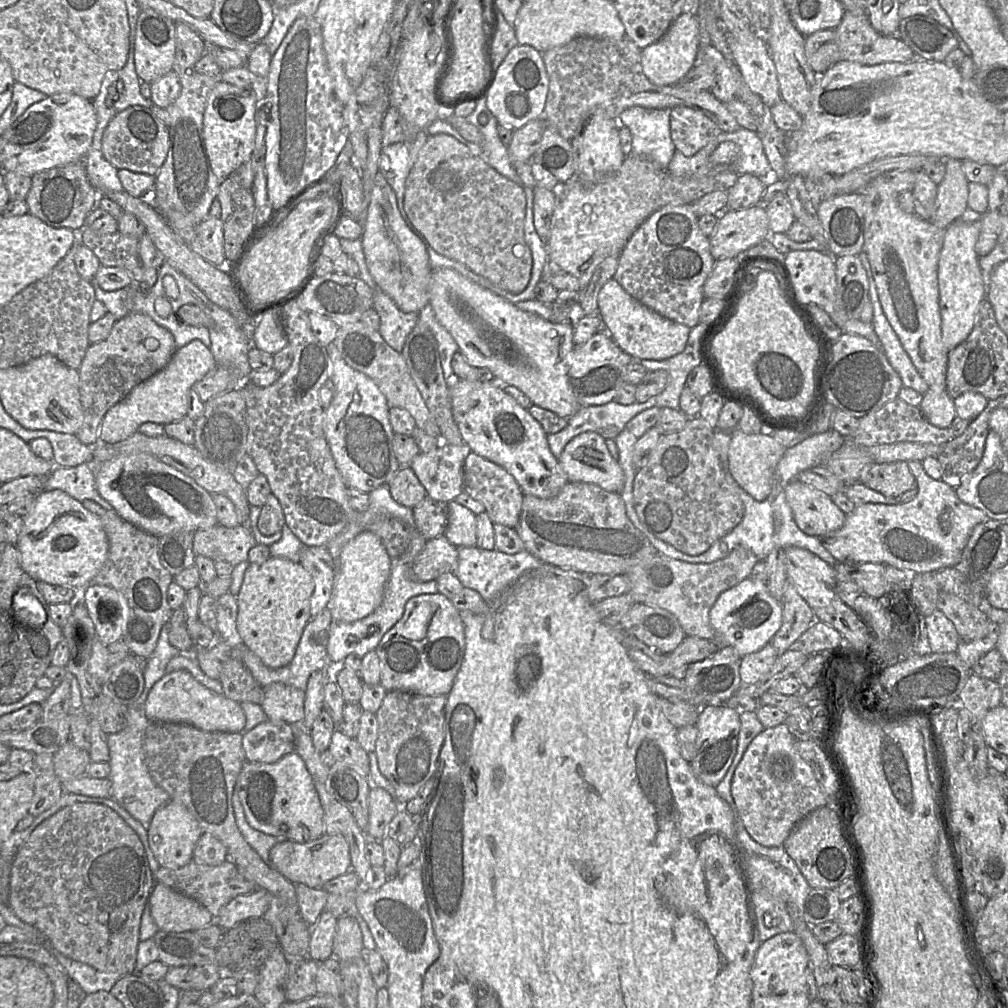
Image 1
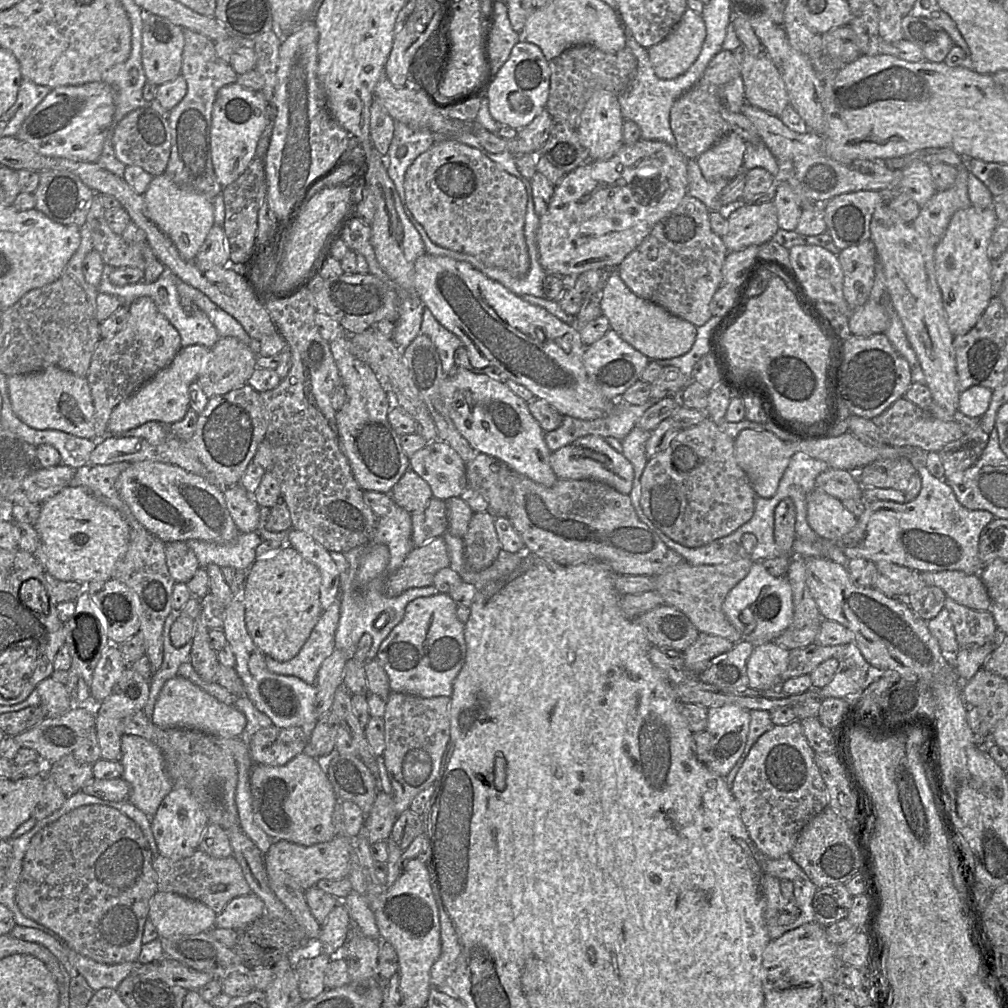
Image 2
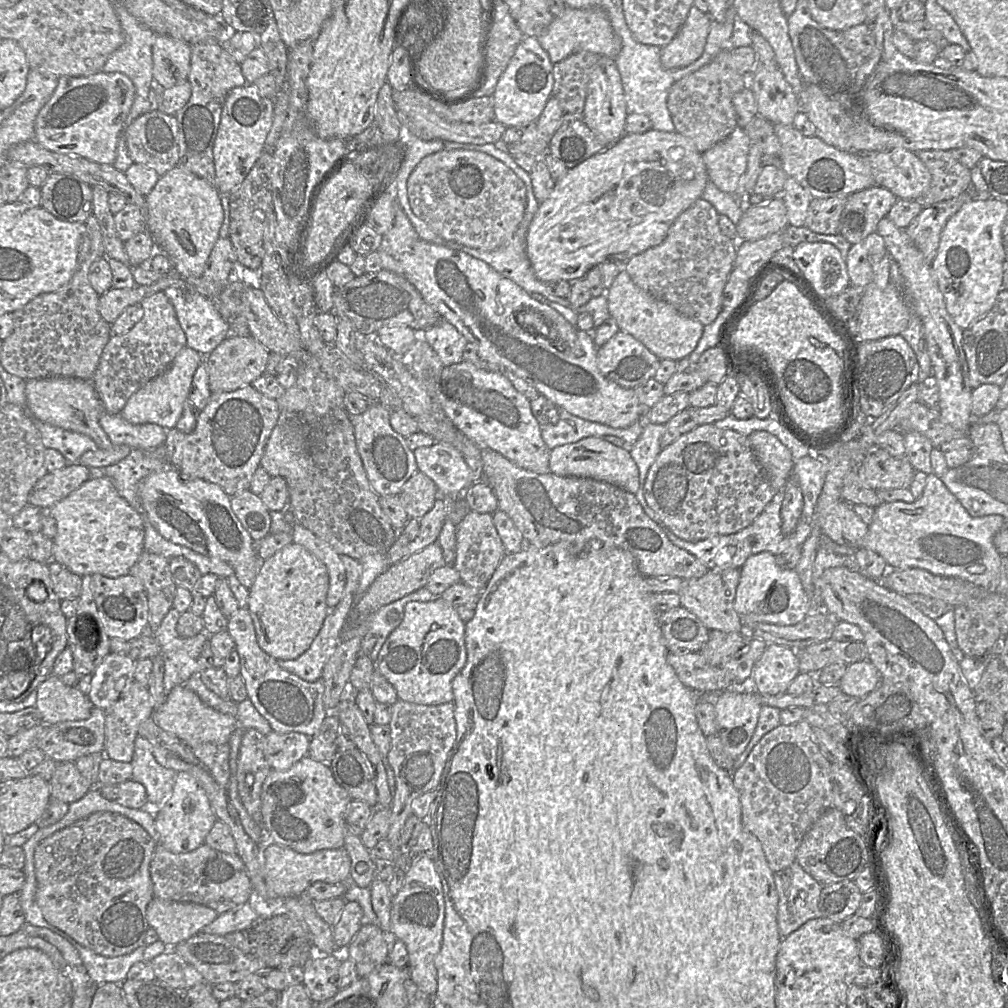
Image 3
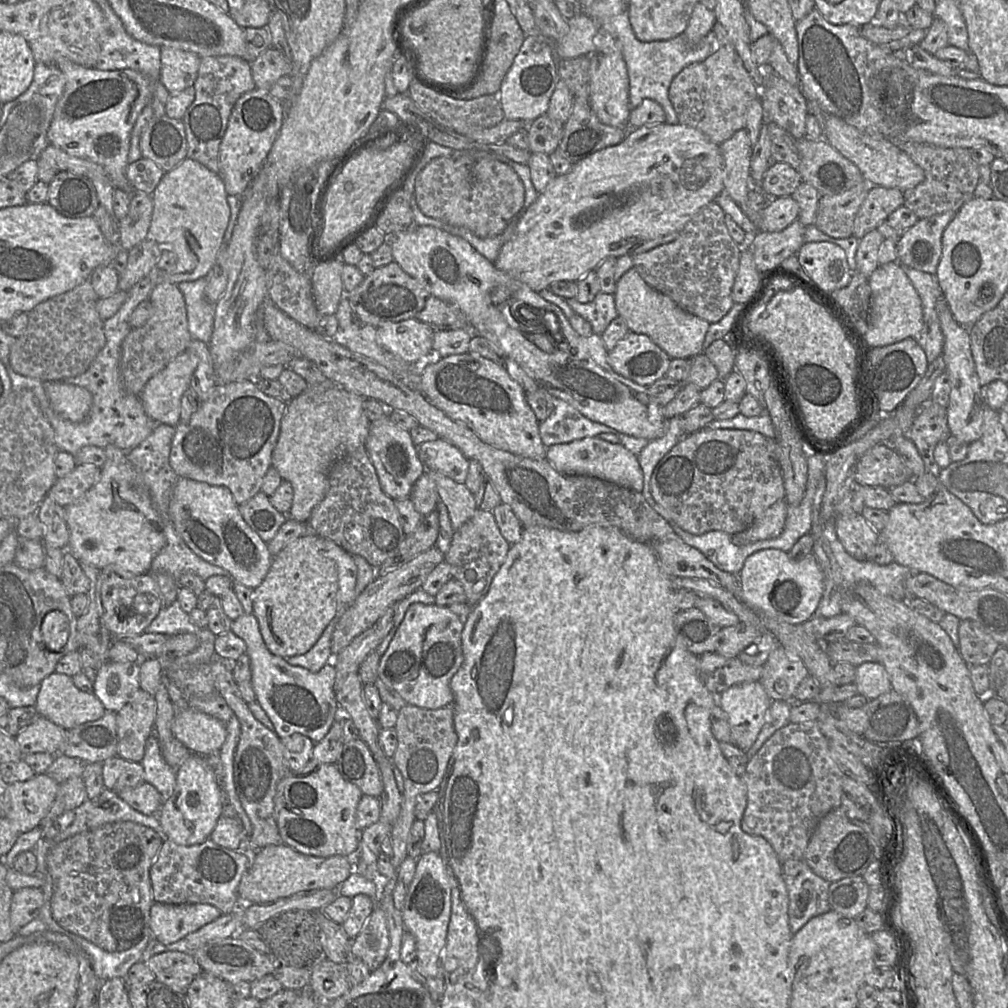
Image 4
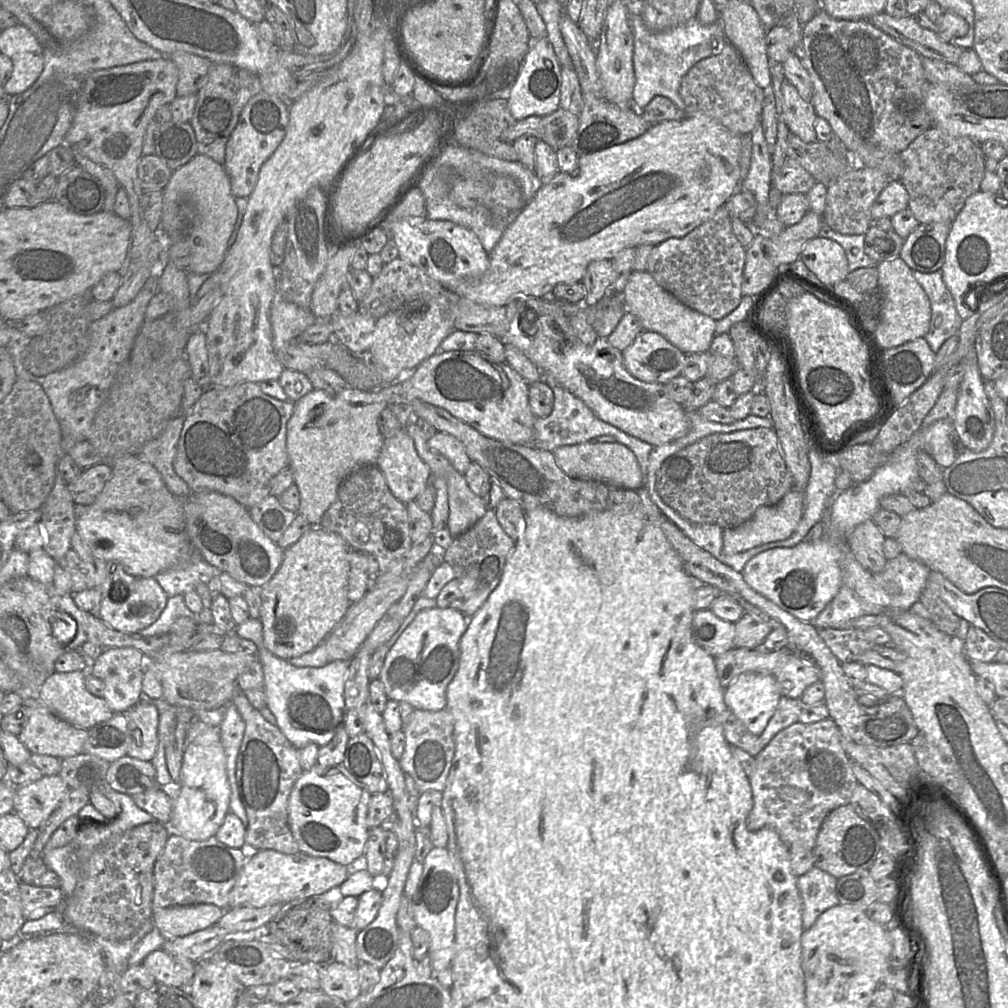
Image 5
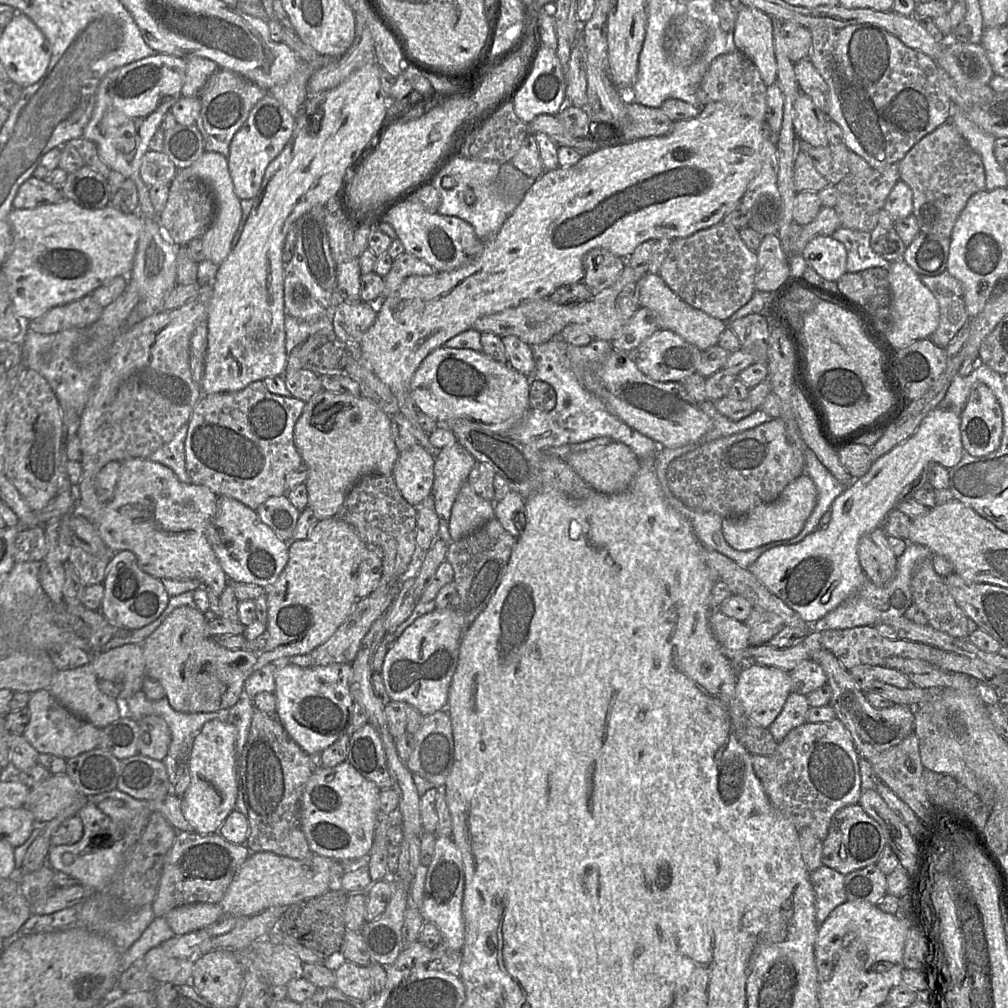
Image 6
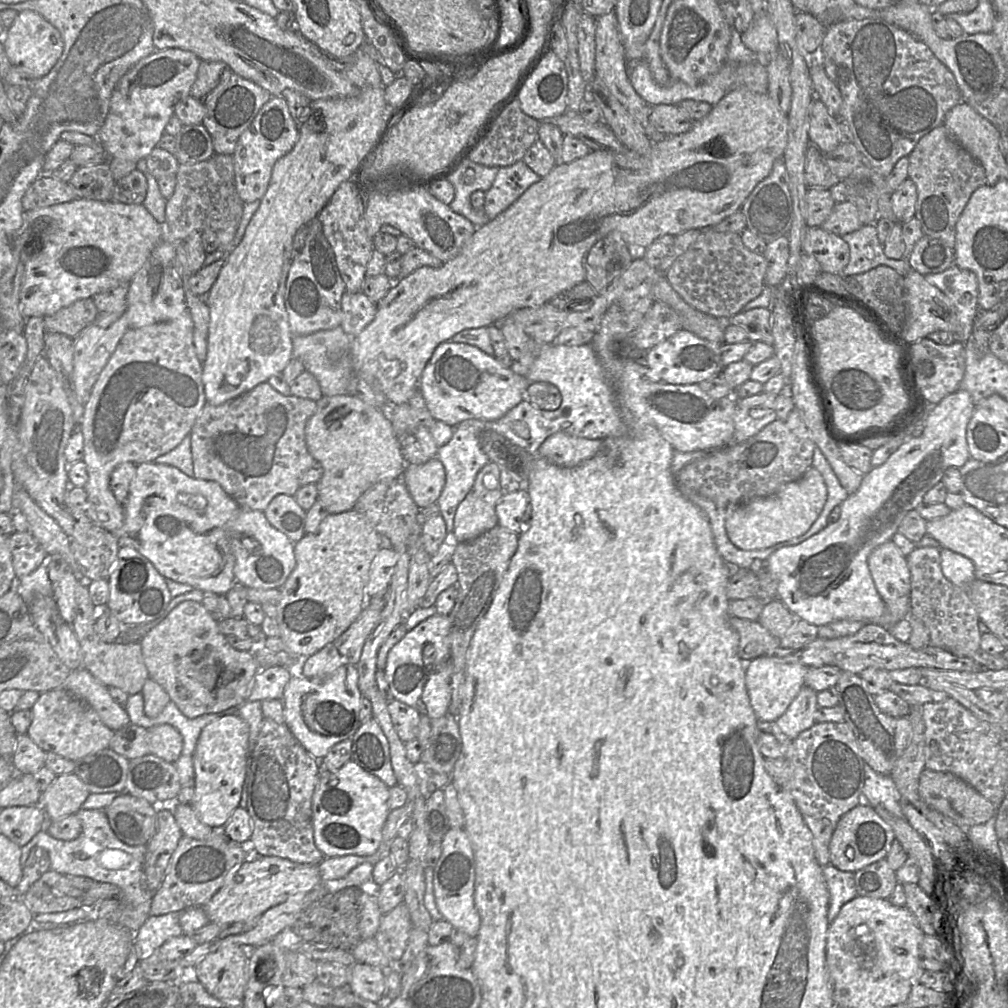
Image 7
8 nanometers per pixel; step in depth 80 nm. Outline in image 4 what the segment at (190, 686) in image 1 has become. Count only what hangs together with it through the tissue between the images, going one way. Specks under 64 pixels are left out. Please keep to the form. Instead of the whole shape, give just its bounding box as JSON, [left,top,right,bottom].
[171,707,227,756]

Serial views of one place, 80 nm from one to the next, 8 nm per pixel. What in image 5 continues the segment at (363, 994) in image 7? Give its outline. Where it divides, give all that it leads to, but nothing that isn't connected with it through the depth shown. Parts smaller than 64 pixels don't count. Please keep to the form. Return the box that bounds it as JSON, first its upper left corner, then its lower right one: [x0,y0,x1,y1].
[319,961,361,1003]

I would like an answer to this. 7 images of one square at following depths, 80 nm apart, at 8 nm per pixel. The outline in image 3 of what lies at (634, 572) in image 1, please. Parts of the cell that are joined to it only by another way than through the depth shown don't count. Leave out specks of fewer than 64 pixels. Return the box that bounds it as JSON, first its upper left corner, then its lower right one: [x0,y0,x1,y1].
[678,568,745,632]

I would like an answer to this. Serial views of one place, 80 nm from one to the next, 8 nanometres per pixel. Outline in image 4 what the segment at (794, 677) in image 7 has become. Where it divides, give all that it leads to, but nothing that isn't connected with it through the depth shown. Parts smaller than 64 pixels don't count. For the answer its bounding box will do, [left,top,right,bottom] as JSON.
[716,681,772,752]

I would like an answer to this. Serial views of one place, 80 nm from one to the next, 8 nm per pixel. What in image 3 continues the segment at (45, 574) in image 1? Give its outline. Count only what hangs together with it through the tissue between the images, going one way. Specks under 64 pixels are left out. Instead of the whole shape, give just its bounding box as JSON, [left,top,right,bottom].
[49,477,147,578]

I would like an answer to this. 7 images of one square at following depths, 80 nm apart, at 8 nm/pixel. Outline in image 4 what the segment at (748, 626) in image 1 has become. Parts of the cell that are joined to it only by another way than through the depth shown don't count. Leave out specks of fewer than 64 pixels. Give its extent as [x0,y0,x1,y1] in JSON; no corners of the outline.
[738,549,824,624]

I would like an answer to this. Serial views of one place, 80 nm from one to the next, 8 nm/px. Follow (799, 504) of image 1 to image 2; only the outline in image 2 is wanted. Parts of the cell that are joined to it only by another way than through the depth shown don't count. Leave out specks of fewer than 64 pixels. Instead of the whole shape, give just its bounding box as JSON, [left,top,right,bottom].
[807,489,857,542]

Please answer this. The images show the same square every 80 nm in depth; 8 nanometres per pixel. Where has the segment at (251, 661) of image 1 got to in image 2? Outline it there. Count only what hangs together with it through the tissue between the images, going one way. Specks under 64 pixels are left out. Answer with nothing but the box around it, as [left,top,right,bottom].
[266,594,341,685]

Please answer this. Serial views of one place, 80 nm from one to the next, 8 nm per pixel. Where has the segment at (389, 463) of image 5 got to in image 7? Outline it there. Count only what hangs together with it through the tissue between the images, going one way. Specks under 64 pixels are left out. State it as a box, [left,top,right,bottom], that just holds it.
[401,458,446,508]

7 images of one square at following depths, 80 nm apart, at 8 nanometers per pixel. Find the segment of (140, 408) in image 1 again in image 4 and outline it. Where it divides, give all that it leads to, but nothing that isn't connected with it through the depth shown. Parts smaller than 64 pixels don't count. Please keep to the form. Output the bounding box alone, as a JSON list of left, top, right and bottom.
[138,349,197,426]

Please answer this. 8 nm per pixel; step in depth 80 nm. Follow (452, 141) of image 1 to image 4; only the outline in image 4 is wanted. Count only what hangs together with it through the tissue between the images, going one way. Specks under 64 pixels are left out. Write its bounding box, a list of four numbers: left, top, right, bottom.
[414,156,524,238]

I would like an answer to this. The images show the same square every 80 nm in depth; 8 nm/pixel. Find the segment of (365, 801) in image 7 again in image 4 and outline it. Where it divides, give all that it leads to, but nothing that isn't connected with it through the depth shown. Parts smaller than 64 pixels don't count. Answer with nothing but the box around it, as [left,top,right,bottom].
[274,760,363,857]

